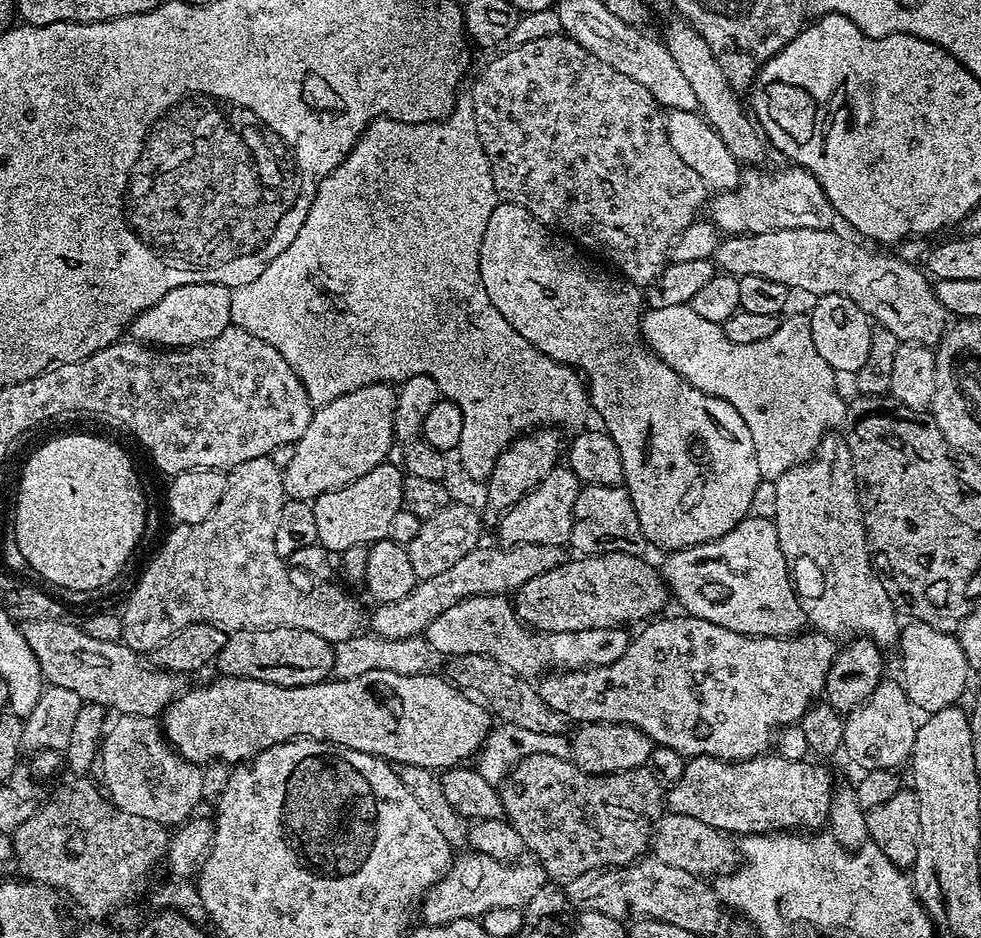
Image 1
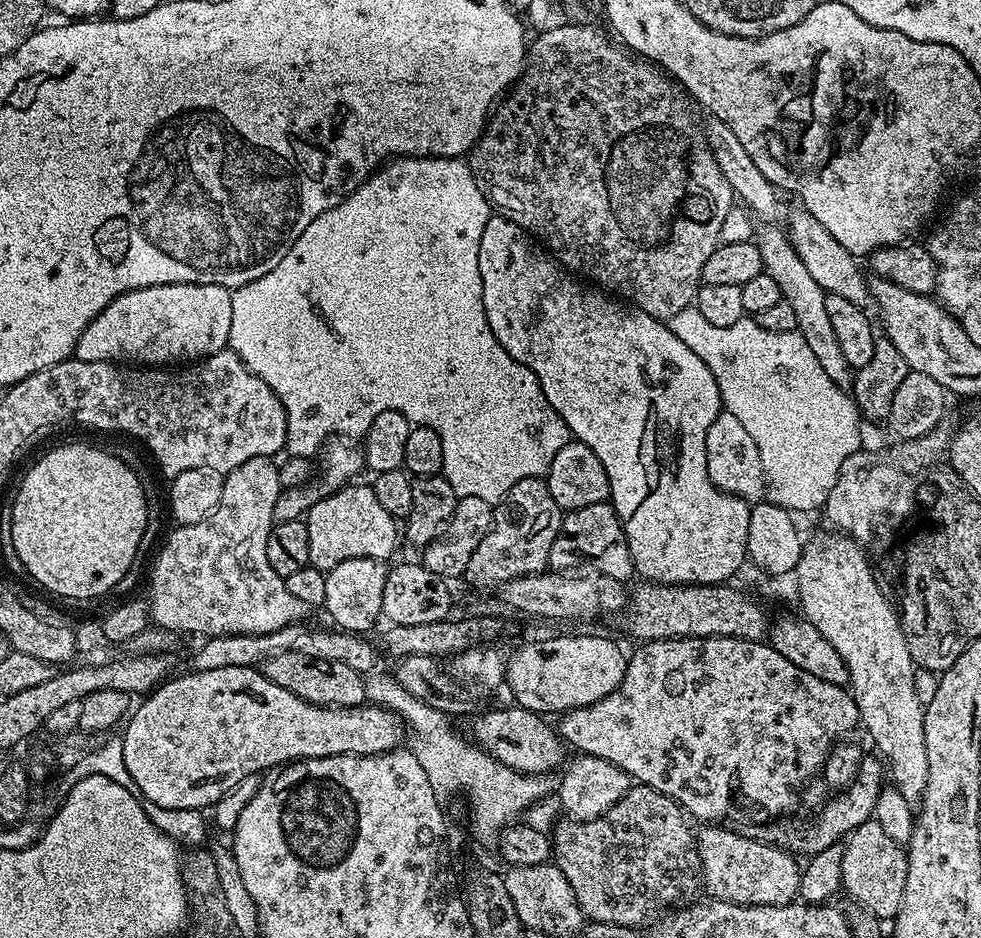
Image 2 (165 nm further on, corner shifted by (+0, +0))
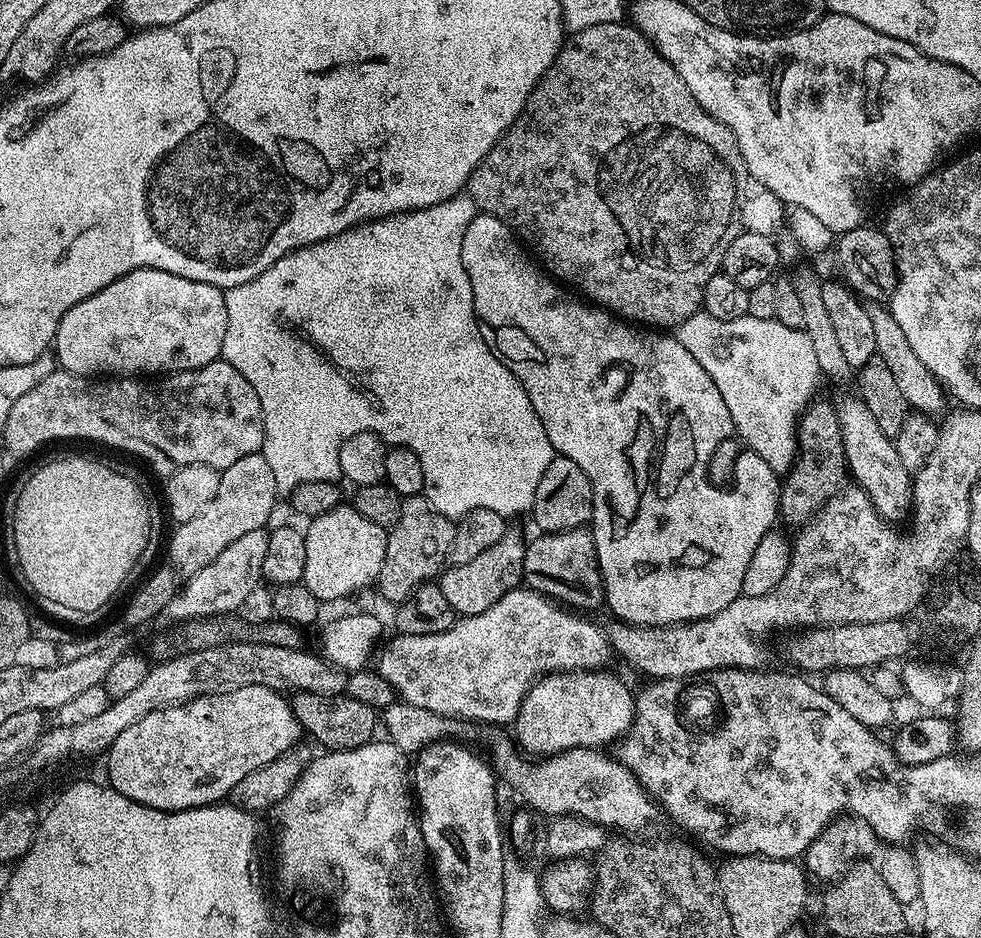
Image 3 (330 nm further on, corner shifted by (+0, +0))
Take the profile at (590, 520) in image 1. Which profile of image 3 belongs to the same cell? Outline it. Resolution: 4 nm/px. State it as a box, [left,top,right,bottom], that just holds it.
[523,527,604,610]

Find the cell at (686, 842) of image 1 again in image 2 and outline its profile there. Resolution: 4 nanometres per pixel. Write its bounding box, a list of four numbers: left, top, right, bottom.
[694,826,802,906]

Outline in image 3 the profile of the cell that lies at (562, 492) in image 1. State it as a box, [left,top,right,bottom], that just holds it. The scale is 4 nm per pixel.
[438,530,526,618]

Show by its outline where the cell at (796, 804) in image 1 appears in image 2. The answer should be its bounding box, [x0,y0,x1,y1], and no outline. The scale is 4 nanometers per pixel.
[746,754,885,858]

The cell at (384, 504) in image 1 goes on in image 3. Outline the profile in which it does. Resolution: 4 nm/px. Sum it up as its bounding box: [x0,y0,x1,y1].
[303,502,388,602]

